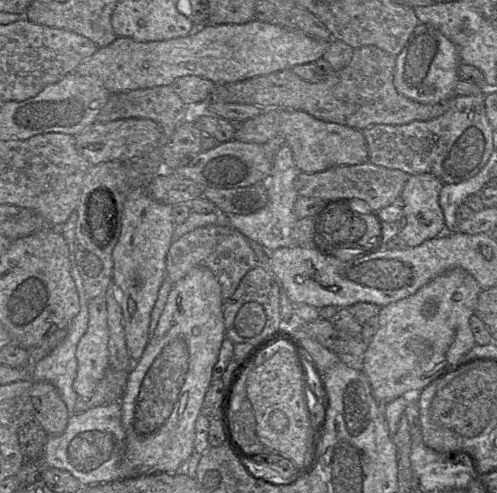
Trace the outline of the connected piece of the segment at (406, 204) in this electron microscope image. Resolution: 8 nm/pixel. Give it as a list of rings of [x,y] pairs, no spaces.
[[[431,174],[409,175],[400,195],[400,213],[397,221],[397,235],[406,247],[415,247],[426,240],[437,237],[444,227],[444,217],[438,197],[443,183]]]

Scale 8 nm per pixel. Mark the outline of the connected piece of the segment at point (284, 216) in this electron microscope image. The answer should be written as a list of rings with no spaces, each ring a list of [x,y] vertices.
[[[288,145],[282,146],[273,159],[269,179],[266,182],[268,202],[262,209],[249,215],[221,215],[217,210],[211,214],[191,212],[182,225],[175,226],[173,241],[196,228],[226,222],[229,226],[244,235],[248,240],[260,244],[269,252],[279,248],[296,247],[297,245],[292,238],[292,229],[298,220],[294,213],[294,203],[299,197],[295,189],[295,179],[299,173],[300,170],[293,160],[291,148]]]

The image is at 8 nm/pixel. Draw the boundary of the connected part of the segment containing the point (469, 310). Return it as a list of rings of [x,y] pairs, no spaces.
[[[461,268],[450,269],[414,294],[381,307],[378,328],[361,360],[374,398],[387,404],[398,397],[415,397],[474,347],[470,317],[475,314],[481,287]]]

